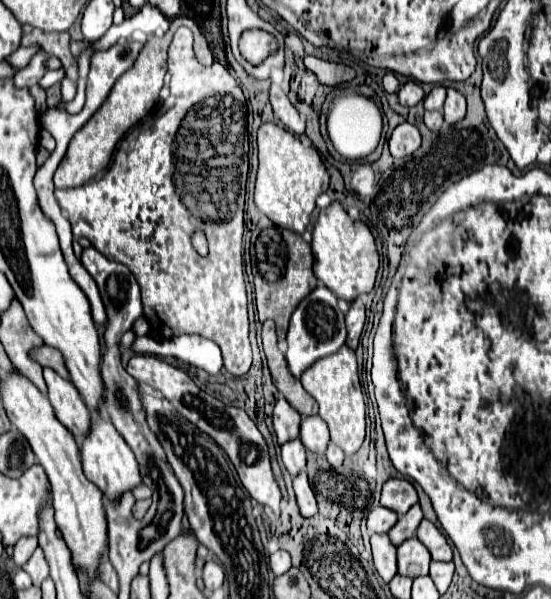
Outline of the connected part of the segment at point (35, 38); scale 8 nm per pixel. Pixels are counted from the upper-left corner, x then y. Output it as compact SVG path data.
M33 29L29 35L23 35L21 39L21 45L23 47L31 47L33 43L41 45L49 55L55 55L61 63L63 63L63 69L67 73L67 77L77 83L77 59L73 57L71 49L69 49L69 33L45 33L45 31L39 31L39 29Z

